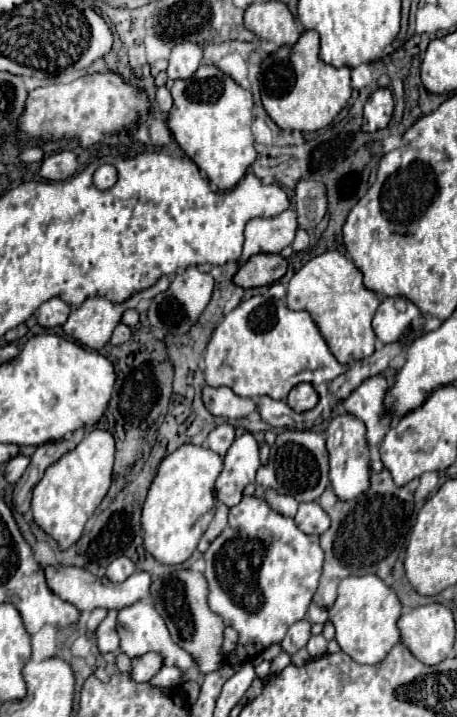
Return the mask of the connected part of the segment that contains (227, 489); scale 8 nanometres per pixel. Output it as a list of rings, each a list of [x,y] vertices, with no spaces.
[[[243,433],[233,441],[225,455],[223,471],[217,479],[217,499],[227,507],[235,507],[243,497],[243,487],[255,481],[259,469],[259,447],[251,433]]]

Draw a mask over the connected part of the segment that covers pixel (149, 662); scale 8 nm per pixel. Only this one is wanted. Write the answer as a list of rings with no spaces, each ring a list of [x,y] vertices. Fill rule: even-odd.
[[[145,653],[141,657],[131,659],[131,673],[129,673],[129,677],[135,683],[147,683],[161,669],[161,665],[163,665],[163,659],[157,653]]]

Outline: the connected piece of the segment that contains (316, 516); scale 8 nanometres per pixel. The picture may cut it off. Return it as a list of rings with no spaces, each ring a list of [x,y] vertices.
[[[307,501],[307,503],[299,503],[299,511],[293,517],[295,525],[303,531],[303,533],[315,533],[321,535],[329,529],[329,517],[327,513],[321,509],[321,505],[317,501]]]

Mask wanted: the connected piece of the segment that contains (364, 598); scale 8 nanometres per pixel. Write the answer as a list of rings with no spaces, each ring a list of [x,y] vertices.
[[[349,575],[339,583],[339,597],[335,601],[333,607],[329,607],[329,621],[335,625],[337,629],[337,643],[339,647],[357,663],[361,665],[377,665],[381,663],[387,653],[399,643],[399,629],[397,629],[397,619],[401,617],[401,603],[397,599],[397,595],[375,575],[363,575],[363,577],[355,577]]]

